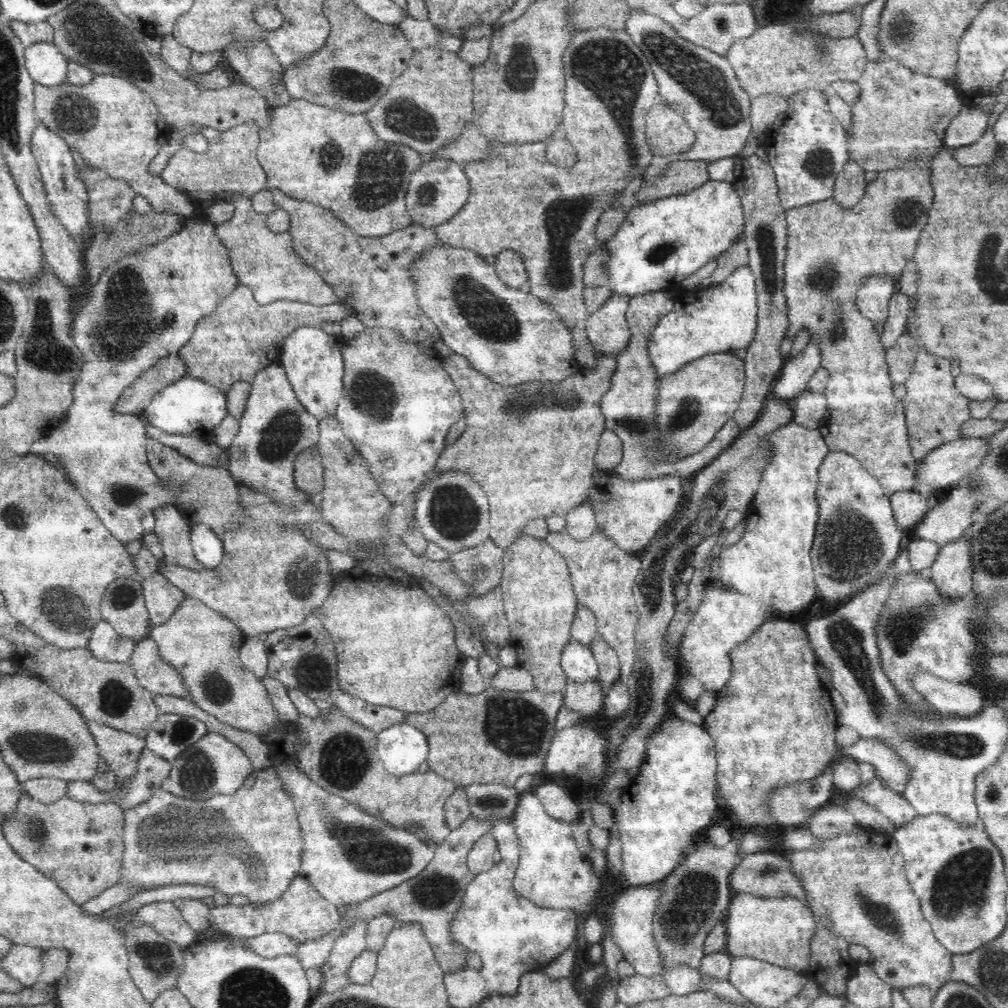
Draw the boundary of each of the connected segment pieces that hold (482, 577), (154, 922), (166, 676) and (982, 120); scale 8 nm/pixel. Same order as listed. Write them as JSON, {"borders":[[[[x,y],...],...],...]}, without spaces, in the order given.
{"borders":[[[[488,539],[477,547],[466,548],[456,554],[449,553],[446,559],[454,563],[456,575],[472,586],[473,596],[484,596],[501,584],[503,556],[504,549]]],[[[153,902],[132,912],[131,924],[142,926],[149,924],[163,935],[166,940],[172,941],[182,950],[186,950],[197,938],[197,933],[183,917],[183,913],[174,902]]],[[[144,637],[134,648],[130,664],[136,671],[138,683],[142,688],[155,695],[177,696],[189,698],[184,679],[178,669],[167,663],[158,654],[158,645],[148,637]]],[[[963,106],[958,116],[950,120],[950,124],[944,124],[944,146],[954,151],[972,142],[978,142],[980,136],[984,136],[986,128],[988,128],[988,114],[981,109],[981,106],[976,108]]]]}

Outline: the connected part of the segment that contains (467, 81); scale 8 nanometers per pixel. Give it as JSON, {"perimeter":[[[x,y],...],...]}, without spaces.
{"perimeter":[[[420,48],[418,50],[413,50],[412,58],[410,58],[410,64],[408,68],[398,78],[395,78],[390,85],[390,88],[386,91],[384,96],[380,97],[380,100],[370,109],[365,112],[367,120],[370,120],[370,126],[374,129],[374,132],[378,134],[378,138],[386,142],[386,144],[403,144],[404,146],[409,146],[414,150],[417,150],[420,153],[429,153],[436,152],[440,148],[446,146],[448,143],[451,143],[454,139],[458,138],[465,129],[465,126],[469,121],[473,120],[473,74],[472,74],[472,65],[464,62],[456,52],[448,52],[445,48]]]}

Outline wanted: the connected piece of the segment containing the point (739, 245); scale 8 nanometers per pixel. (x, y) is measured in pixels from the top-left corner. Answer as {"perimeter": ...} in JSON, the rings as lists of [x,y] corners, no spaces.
{"perimeter":[[[744,239],[736,240],[733,246],[730,246],[728,251],[722,252],[717,259],[717,268],[712,277],[698,284],[698,288],[703,289],[710,285],[722,283],[734,270],[746,265],[749,265],[747,242]]]}

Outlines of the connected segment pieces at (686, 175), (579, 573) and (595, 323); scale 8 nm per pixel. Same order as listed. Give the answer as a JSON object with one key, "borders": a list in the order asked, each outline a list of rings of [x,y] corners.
{"borders":[[[[684,158],[676,162],[671,159],[668,161],[669,166],[662,172],[662,176],[652,180],[652,184],[645,184],[645,181],[642,183],[634,207],[659,198],[690,192],[709,181],[708,162]]],[[[565,530],[549,532],[545,541],[566,559],[576,598],[579,604],[595,614],[598,632],[601,638],[616,651],[620,659],[621,681],[628,685],[634,670],[634,662],[638,660],[636,628],[640,613],[632,588],[641,571],[640,558],[636,554],[622,550],[604,531],[596,530],[590,538],[581,541],[572,538]]],[[[611,292],[610,296],[599,312],[588,316],[585,329],[597,352],[618,357],[628,348],[632,336],[626,320],[629,299],[615,292]]]]}

